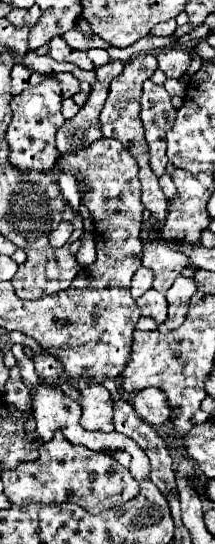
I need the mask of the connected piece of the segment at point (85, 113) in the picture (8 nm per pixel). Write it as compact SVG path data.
M110 60L108 64L96 68L96 74L98 74L98 80L96 84L92 86L92 92L90 92L90 98L88 102L80 108L80 112L66 120L60 128L58 128L58 134L56 134L56 148L60 154L68 152L68 150L78 150L78 148L84 148L92 142L96 142L102 134L100 134L100 120L98 120L98 114L106 102L106 96L108 96L108 86L112 82L114 76L118 76L122 70L124 70L124 62L120 60Z

